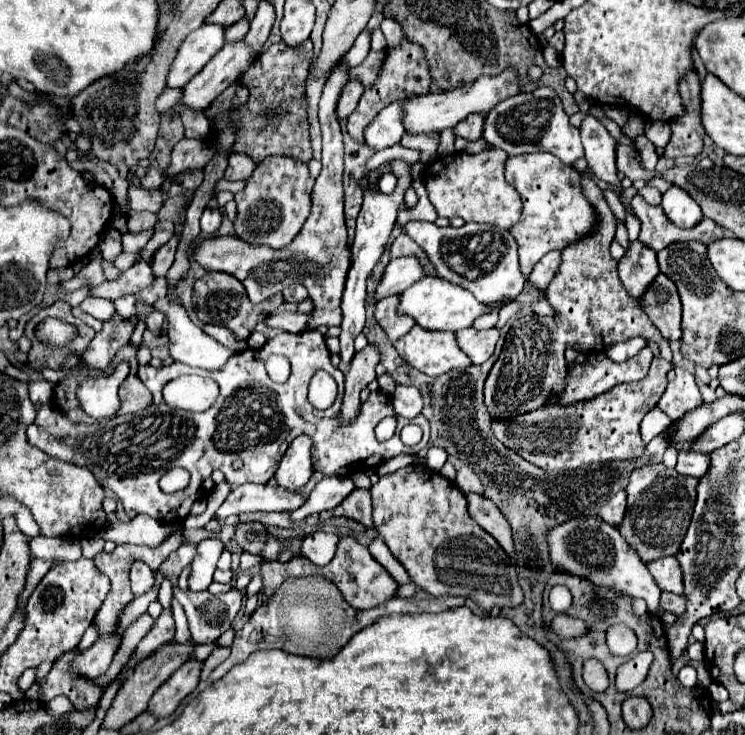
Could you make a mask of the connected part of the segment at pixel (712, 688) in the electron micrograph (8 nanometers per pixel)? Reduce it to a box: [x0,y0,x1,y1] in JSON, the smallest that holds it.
[708,681,729,703]

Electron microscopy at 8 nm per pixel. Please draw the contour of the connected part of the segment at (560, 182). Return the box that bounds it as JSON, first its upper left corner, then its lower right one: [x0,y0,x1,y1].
[505,154,599,278]

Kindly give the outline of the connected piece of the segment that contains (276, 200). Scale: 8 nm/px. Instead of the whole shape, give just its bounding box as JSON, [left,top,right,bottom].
[235,156,315,250]

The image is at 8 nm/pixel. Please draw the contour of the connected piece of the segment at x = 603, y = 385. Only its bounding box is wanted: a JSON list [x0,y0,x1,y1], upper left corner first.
[549,348,653,404]

